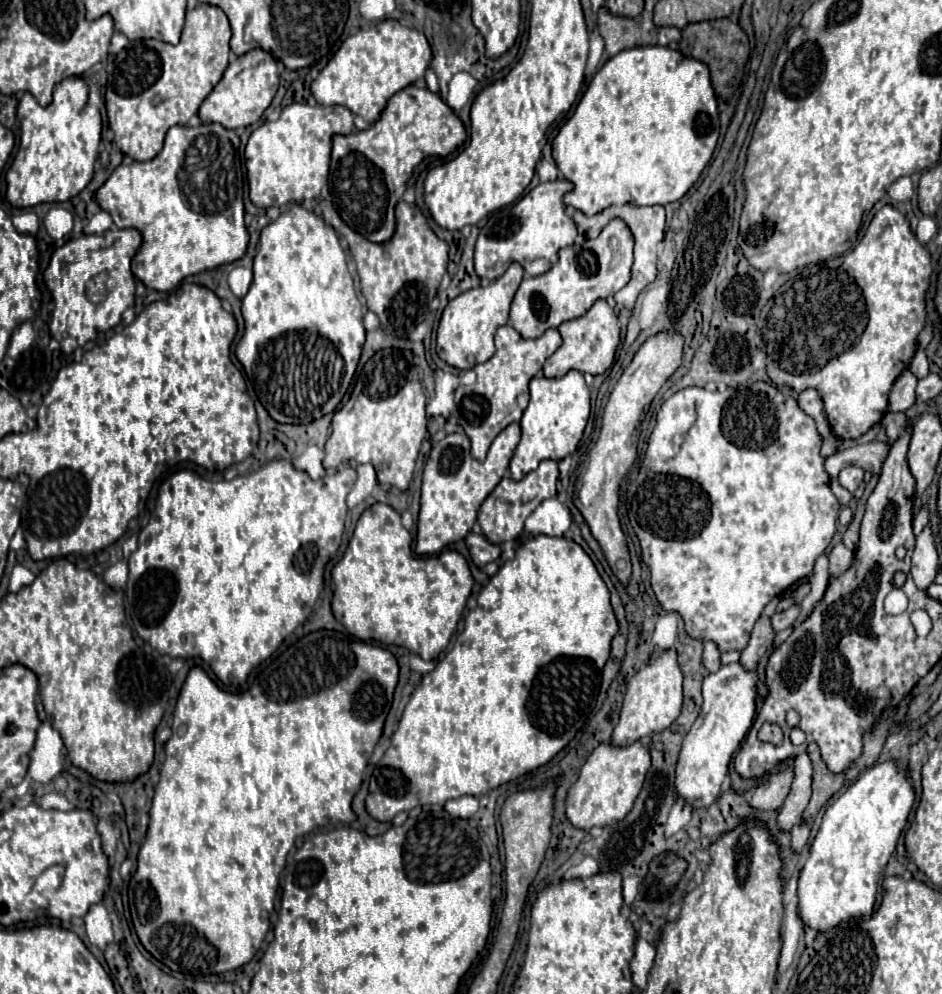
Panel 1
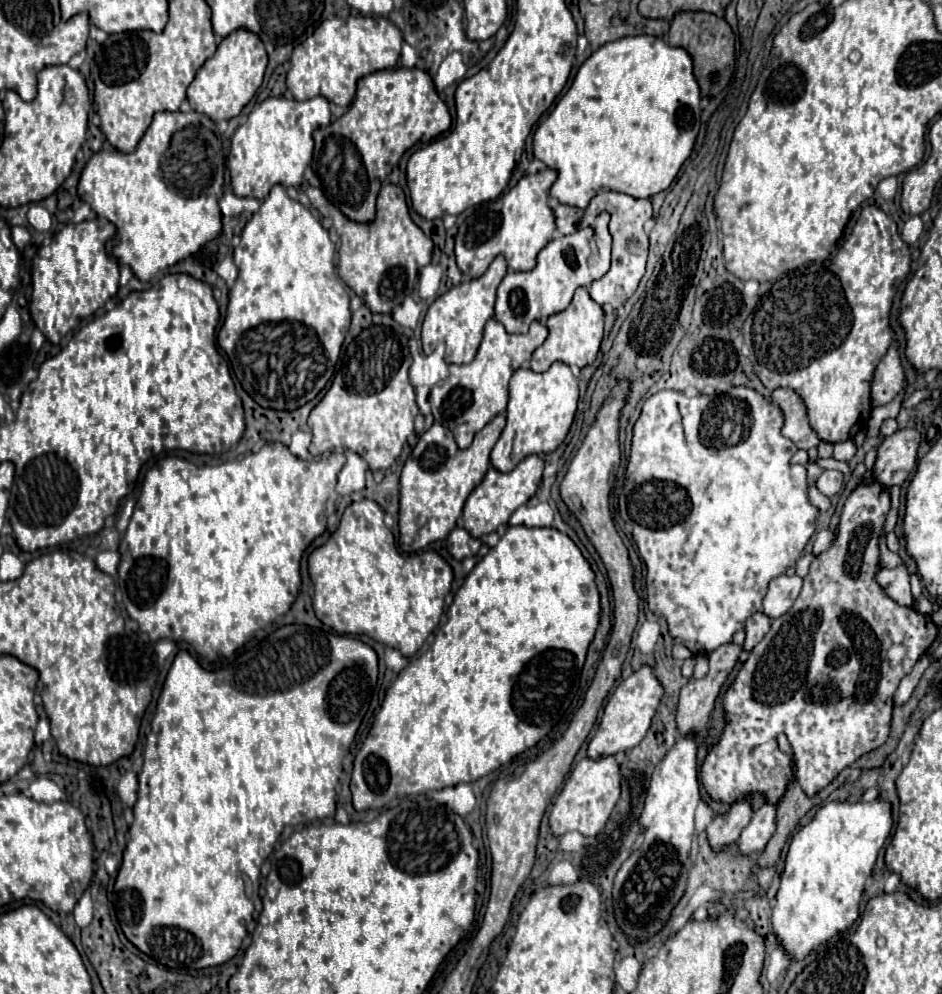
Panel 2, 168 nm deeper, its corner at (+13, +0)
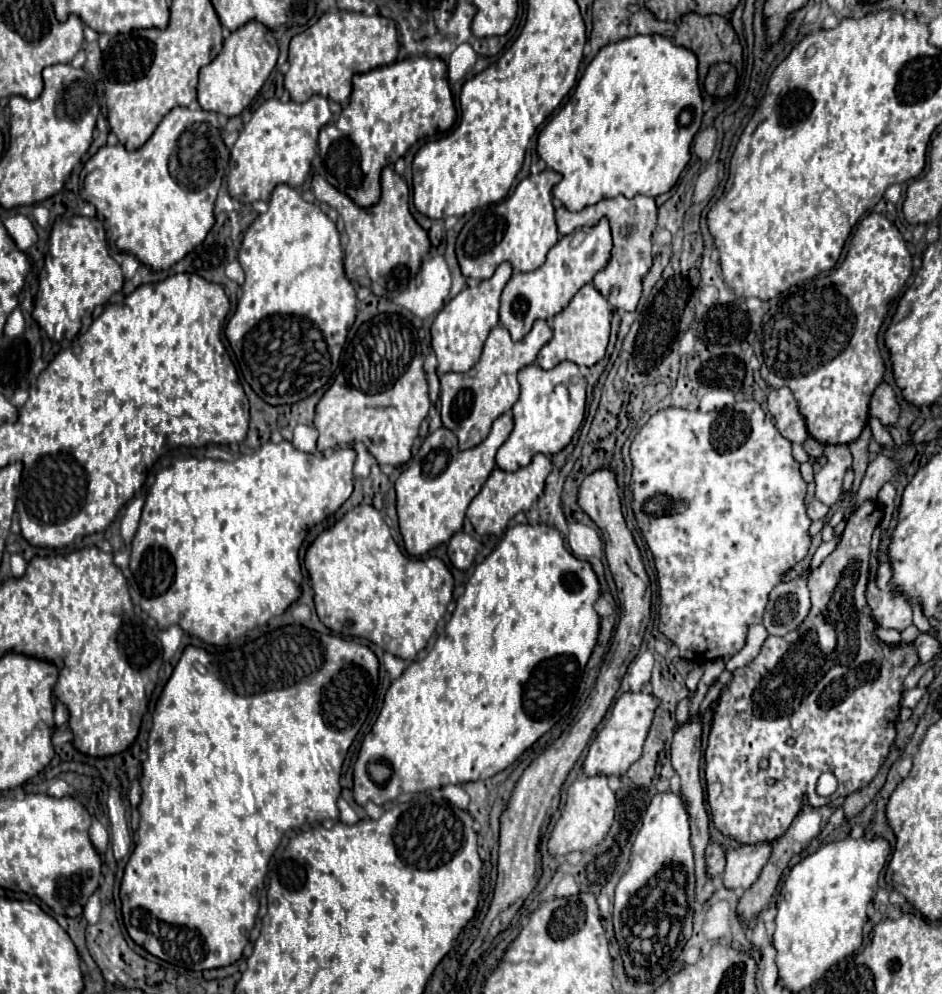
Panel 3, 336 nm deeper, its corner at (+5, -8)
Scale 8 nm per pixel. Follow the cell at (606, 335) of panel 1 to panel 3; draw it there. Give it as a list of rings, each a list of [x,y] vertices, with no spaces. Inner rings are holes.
[[[585,284],[573,296],[573,300],[567,304],[567,308],[563,308],[551,320],[553,338],[539,350],[537,364],[541,368],[545,368],[545,370],[557,366],[563,360],[571,360],[571,362],[575,362],[579,366],[593,366],[593,364],[597,364],[605,356],[605,350],[607,350],[609,322],[611,322],[609,302],[591,284]]]

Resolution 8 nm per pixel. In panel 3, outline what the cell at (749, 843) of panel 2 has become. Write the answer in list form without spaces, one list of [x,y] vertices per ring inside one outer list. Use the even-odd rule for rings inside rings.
[[[771,844],[739,846],[725,852],[725,872],[721,882],[727,890],[747,890],[759,878],[761,868],[767,862]]]

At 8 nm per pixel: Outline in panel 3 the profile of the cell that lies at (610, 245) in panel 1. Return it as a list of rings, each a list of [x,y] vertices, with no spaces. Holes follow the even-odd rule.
[[[601,218],[597,226],[583,228],[583,240],[575,246],[575,234],[563,236],[547,254],[543,266],[533,272],[519,272],[513,274],[511,280],[505,284],[501,294],[501,310],[499,322],[511,332],[513,340],[521,340],[533,326],[535,320],[549,320],[559,314],[575,296],[575,292],[593,280],[595,272],[607,264],[607,256],[611,252],[611,232],[607,218]]]

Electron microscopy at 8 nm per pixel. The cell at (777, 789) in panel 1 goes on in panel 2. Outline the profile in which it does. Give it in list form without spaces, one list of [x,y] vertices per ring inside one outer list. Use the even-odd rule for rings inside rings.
[[[739,800],[731,804],[725,814],[715,816],[715,820],[707,826],[707,838],[713,850],[725,848],[729,842],[735,842],[743,828],[751,822],[753,806],[749,800]]]

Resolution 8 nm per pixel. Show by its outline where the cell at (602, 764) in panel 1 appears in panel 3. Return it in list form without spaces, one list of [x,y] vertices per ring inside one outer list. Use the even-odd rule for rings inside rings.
[[[581,776],[577,778],[569,790],[565,808],[561,812],[561,818],[557,820],[551,838],[549,838],[549,854],[551,856],[565,856],[573,850],[585,852],[593,848],[595,844],[603,842],[603,836],[607,836],[611,824],[613,824],[613,812],[617,806],[615,792],[607,784],[607,776]]]

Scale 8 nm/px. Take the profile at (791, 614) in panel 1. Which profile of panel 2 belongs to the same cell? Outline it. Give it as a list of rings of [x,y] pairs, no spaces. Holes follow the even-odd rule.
[[[757,612],[755,616],[751,616],[745,624],[745,630],[747,630],[747,638],[745,638],[745,644],[743,648],[745,650],[753,650],[753,646],[769,632],[769,626],[771,626],[771,618],[763,612]]]

